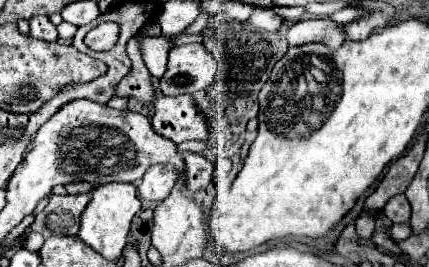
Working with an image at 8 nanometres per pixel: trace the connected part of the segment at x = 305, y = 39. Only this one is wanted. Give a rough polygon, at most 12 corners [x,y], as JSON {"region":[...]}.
{"region":[[306,18],[288,30],[288,46],[344,44],[342,24]]}

